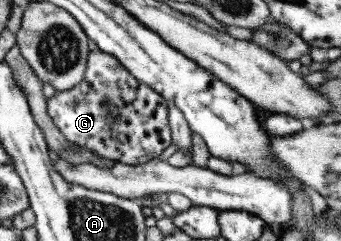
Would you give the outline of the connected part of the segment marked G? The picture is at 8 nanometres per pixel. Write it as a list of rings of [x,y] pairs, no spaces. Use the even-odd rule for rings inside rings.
[[[93,47],[88,53],[84,78],[81,81],[72,90],[57,91],[51,98],[46,98],[50,118],[53,118],[58,130],[70,142],[78,144],[100,157],[127,165],[144,164],[159,157],[170,146],[172,138],[167,101],[158,92],[132,76],[115,56]],[[107,112],[112,115],[117,114],[117,116],[107,121]]]

